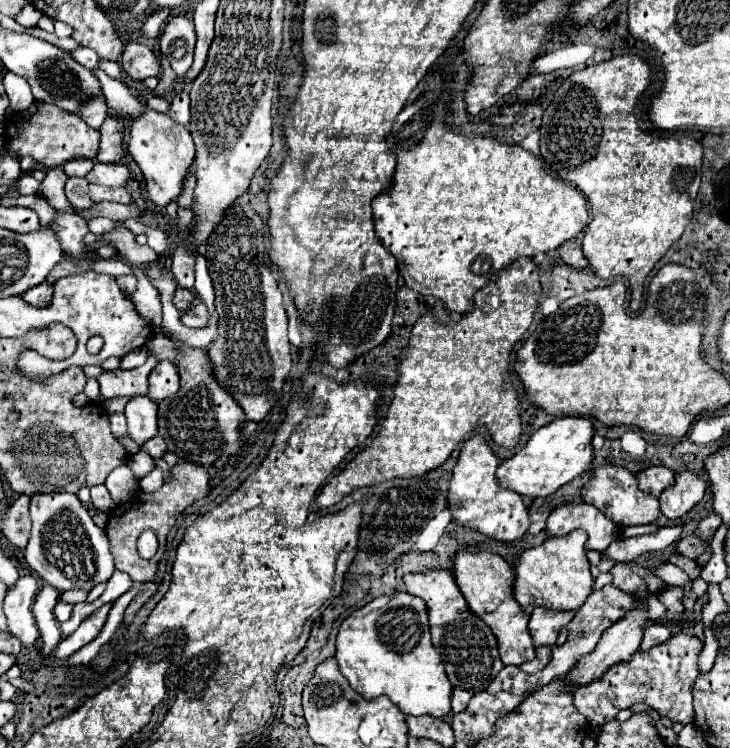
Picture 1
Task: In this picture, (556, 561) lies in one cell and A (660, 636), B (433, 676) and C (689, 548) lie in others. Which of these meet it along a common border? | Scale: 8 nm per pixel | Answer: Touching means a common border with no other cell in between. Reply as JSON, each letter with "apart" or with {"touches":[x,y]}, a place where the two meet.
{"A":"apart","B":"apart","C":"apart"}

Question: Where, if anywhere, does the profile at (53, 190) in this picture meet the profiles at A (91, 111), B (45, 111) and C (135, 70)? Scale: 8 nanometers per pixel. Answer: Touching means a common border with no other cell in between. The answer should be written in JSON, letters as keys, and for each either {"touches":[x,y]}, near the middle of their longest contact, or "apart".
{"A":"apart","B":{"touches":[53,166]},"C":"apart"}

